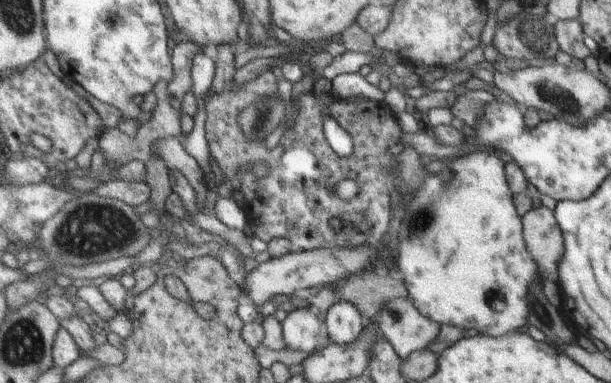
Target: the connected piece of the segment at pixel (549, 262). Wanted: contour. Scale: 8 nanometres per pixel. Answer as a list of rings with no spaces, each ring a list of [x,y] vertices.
[[[543,205],[523,214],[523,240],[527,240],[527,252],[533,256],[539,276],[557,282],[557,264],[563,254],[563,240],[553,214]]]

